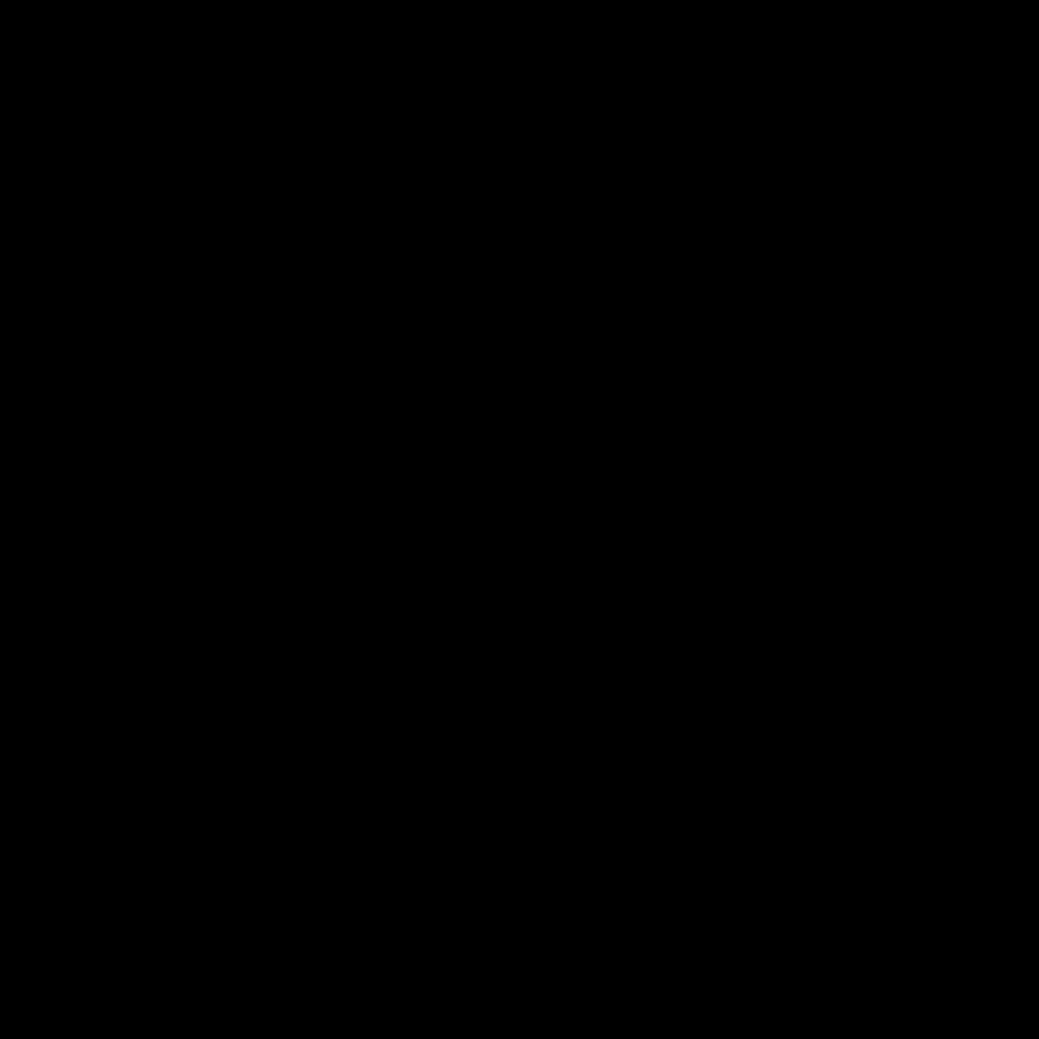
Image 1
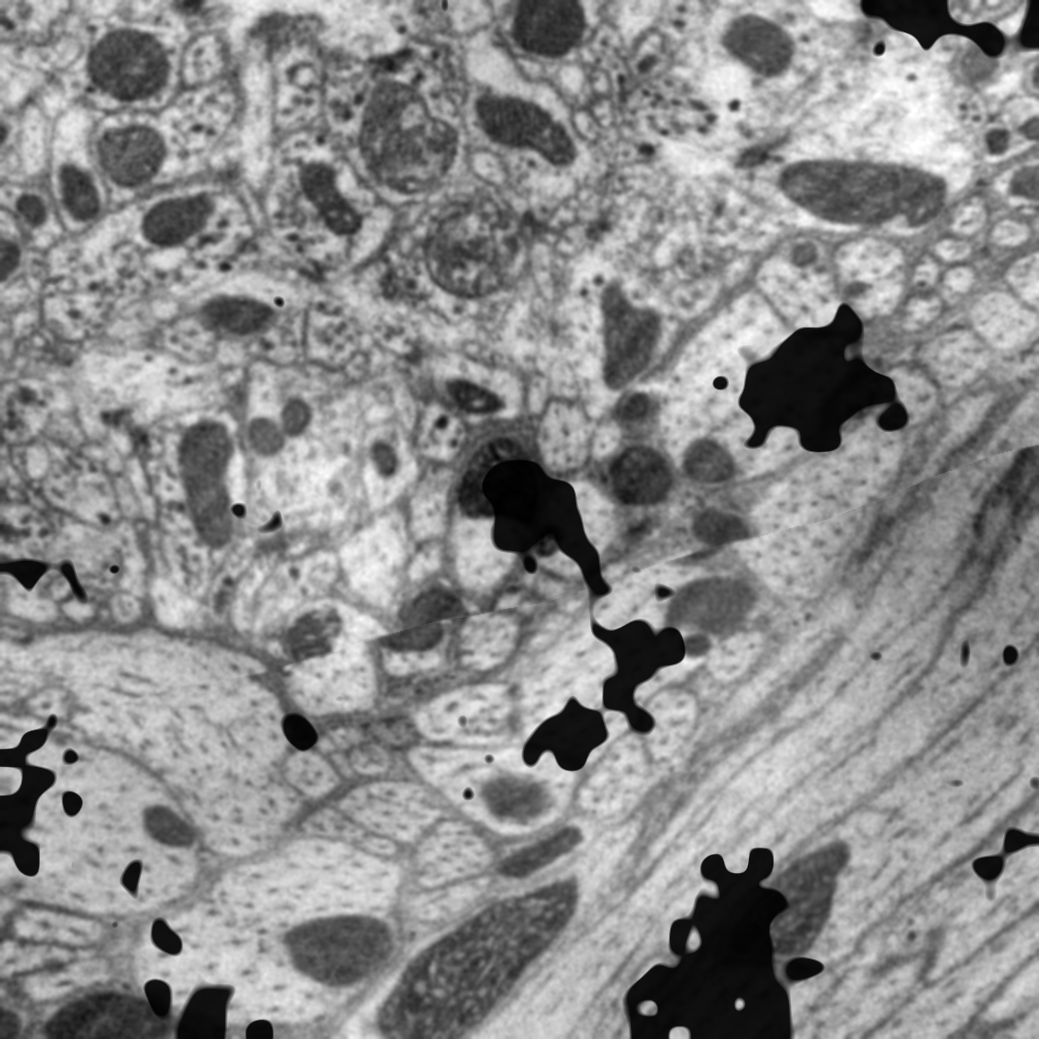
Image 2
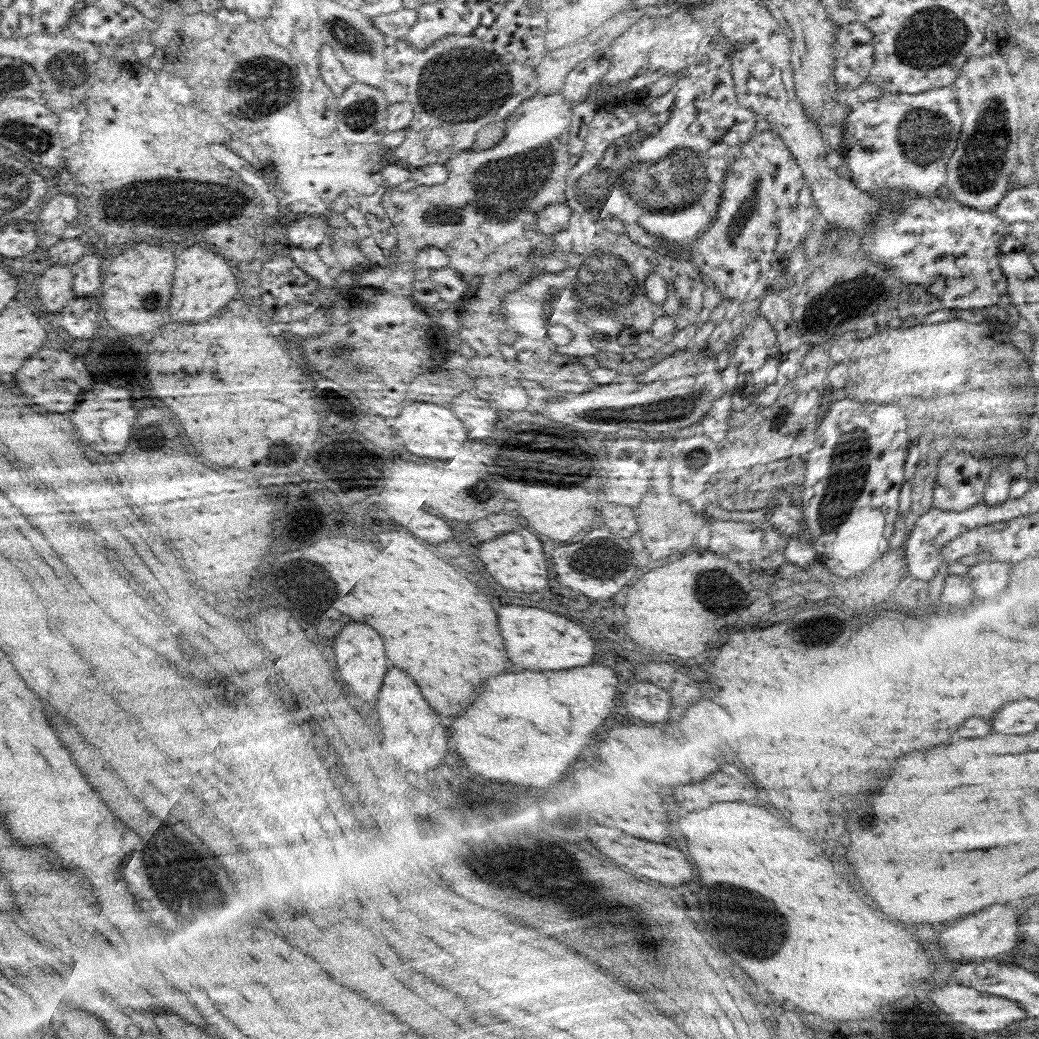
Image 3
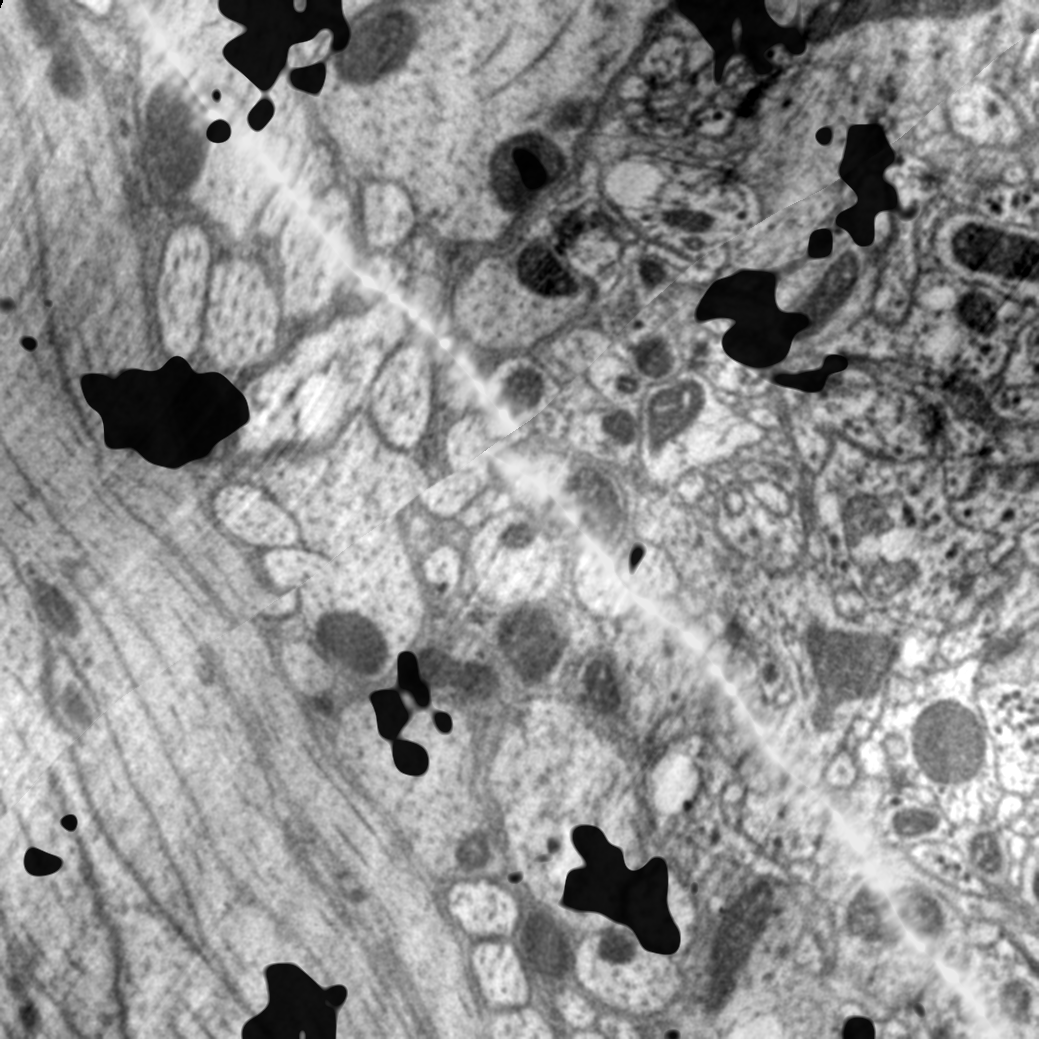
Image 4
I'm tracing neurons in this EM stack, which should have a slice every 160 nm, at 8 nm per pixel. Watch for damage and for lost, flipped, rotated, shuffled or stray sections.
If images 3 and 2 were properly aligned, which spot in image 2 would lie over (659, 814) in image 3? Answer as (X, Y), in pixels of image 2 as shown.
(402, 862)

